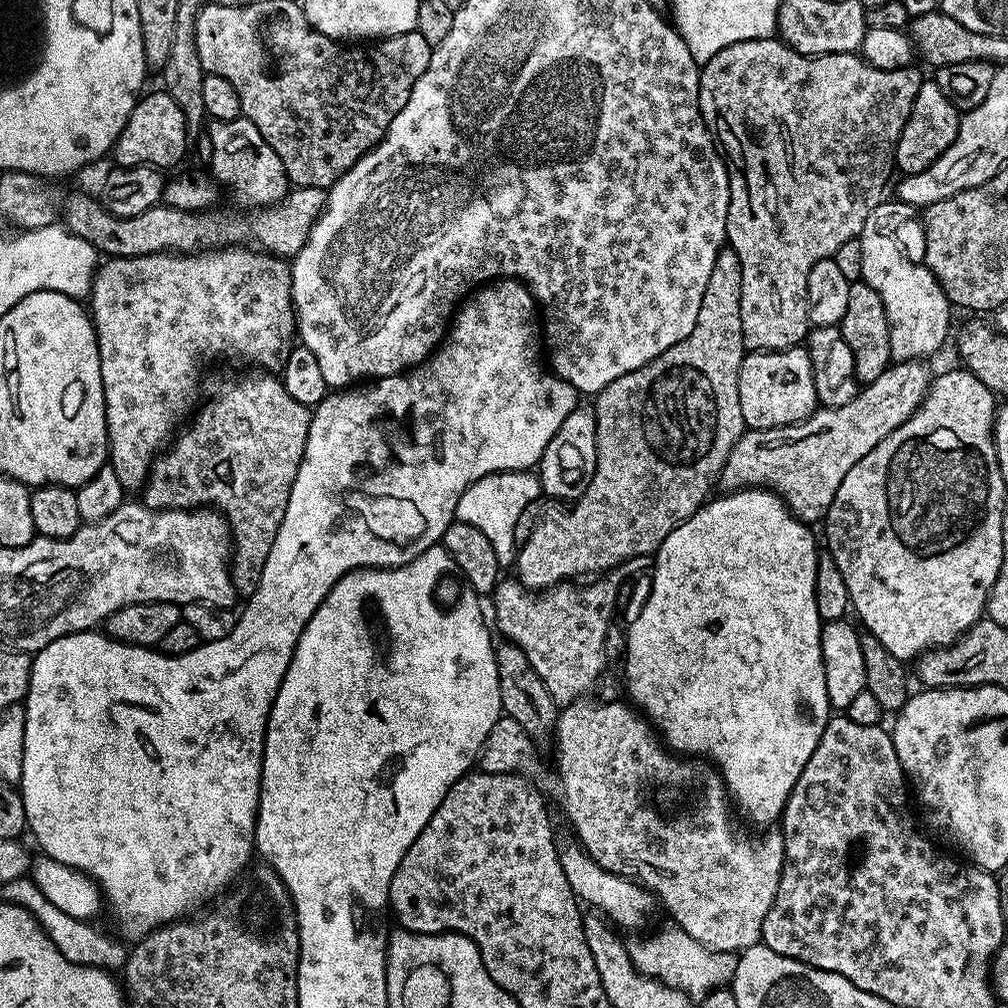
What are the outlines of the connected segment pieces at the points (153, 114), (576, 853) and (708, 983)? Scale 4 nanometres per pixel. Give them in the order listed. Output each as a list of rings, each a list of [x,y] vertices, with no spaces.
[[[157,90],[137,99],[122,134],[116,139],[114,157],[116,156],[115,163],[121,168],[147,164],[153,168],[168,170],[171,164],[176,164],[183,158],[187,148],[189,151],[190,133],[182,110],[178,110],[178,102],[174,102],[168,92]]]
[[[575,843],[572,844],[566,845],[565,848],[563,845],[559,849],[559,854],[562,870],[566,874],[566,882],[570,882],[570,886],[576,891],[577,897],[585,905],[588,903],[593,904],[596,908],[601,908],[601,910],[596,910],[603,913],[609,921],[616,920],[617,925],[615,924],[615,927],[617,929],[625,928],[628,932],[636,932],[639,928],[646,927],[648,919],[652,916],[652,911],[658,908],[655,895],[641,887],[637,881],[607,872],[602,866],[598,866],[598,862],[592,860],[583,847],[577,846]]]
[[[675,926],[668,928],[649,939],[642,938],[627,945],[631,961],[640,973],[654,977],[671,988],[682,989],[694,1002],[703,1000],[713,989],[723,987],[731,981],[732,970],[736,965],[735,953],[714,952],[691,938],[681,928]]]

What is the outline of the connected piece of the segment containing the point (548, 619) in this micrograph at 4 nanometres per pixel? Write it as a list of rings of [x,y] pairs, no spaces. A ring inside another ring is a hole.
[[[631,563],[619,564],[618,567],[611,569],[611,571],[609,571],[607,574],[601,575],[599,578],[593,579],[591,582],[588,582],[588,583],[593,582],[593,584],[588,584],[585,586],[585,588],[579,588],[578,586],[579,583],[576,583],[576,582],[565,582],[563,584],[557,584],[555,588],[546,588],[543,590],[529,590],[525,588],[523,584],[520,583],[519,579],[511,578],[512,580],[508,580],[508,578],[504,578],[504,579],[501,579],[500,583],[496,585],[496,591],[491,593],[490,601],[492,600],[492,608],[494,611],[496,611],[496,624],[498,627],[500,627],[501,634],[504,635],[501,637],[503,637],[503,639],[507,641],[507,643],[518,645],[518,647],[522,650],[522,654],[526,654],[526,658],[530,658],[530,666],[534,666],[534,670],[538,670],[538,678],[542,678],[542,682],[546,686],[546,690],[550,690],[550,698],[553,700],[554,703],[557,704],[557,706],[567,706],[570,704],[575,704],[577,700],[587,697],[589,695],[587,692],[590,691],[591,688],[595,686],[596,679],[599,678],[600,671],[602,671],[604,668],[604,643],[606,643],[608,640],[608,623],[611,622],[612,611],[614,611],[616,608],[616,595],[618,595],[620,592],[620,583],[623,582],[624,576],[628,576],[631,574],[632,567],[633,565]]]

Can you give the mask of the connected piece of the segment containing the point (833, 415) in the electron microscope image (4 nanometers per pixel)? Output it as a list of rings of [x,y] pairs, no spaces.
[[[923,359],[901,360],[893,363],[881,376],[874,378],[874,382],[863,385],[857,391],[855,398],[850,402],[846,402],[846,406],[838,406],[837,408],[817,407],[811,416],[808,416],[805,420],[799,420],[797,424],[787,424],[781,428],[748,428],[738,438],[738,442],[730,450],[730,454],[726,458],[724,468],[718,477],[719,487],[724,487],[721,488],[724,490],[739,490],[742,488],[758,488],[763,486],[767,491],[775,492],[787,504],[789,510],[796,515],[798,520],[805,522],[813,522],[812,520],[816,520],[816,522],[823,521],[834,502],[834,494],[838,494],[838,486],[842,486],[842,478],[846,478],[846,474],[850,474],[850,466],[854,466],[862,458],[866,458],[866,454],[870,454],[870,450],[874,450],[874,446],[878,446],[878,442],[882,442],[882,438],[886,438],[895,428],[902,426],[902,422],[909,420],[916,412],[916,409],[920,407],[920,403],[924,400],[924,397],[928,395],[928,390],[934,376],[933,373],[928,373],[928,368],[924,364],[927,363]]]

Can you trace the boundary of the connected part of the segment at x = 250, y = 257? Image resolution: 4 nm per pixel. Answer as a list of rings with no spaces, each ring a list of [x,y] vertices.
[[[225,246],[216,251],[205,250],[199,254],[155,252],[145,256],[113,256],[105,259],[97,267],[95,276],[92,277],[90,315],[92,324],[96,328],[96,341],[100,351],[100,369],[104,383],[104,409],[108,427],[108,455],[110,467],[114,470],[114,474],[118,474],[118,482],[122,482],[125,493],[139,493],[143,489],[144,483],[148,480],[148,472],[152,469],[152,463],[168,447],[181,425],[189,419],[194,405],[201,399],[200,371],[203,370],[204,364],[218,359],[219,356],[237,356],[240,360],[249,360],[252,363],[249,365],[255,366],[257,369],[276,374],[283,369],[286,358],[292,353],[294,341],[298,336],[298,321],[292,301],[292,269],[289,261],[271,254],[261,254],[251,247],[248,247],[249,249],[244,247],[248,246]]]

